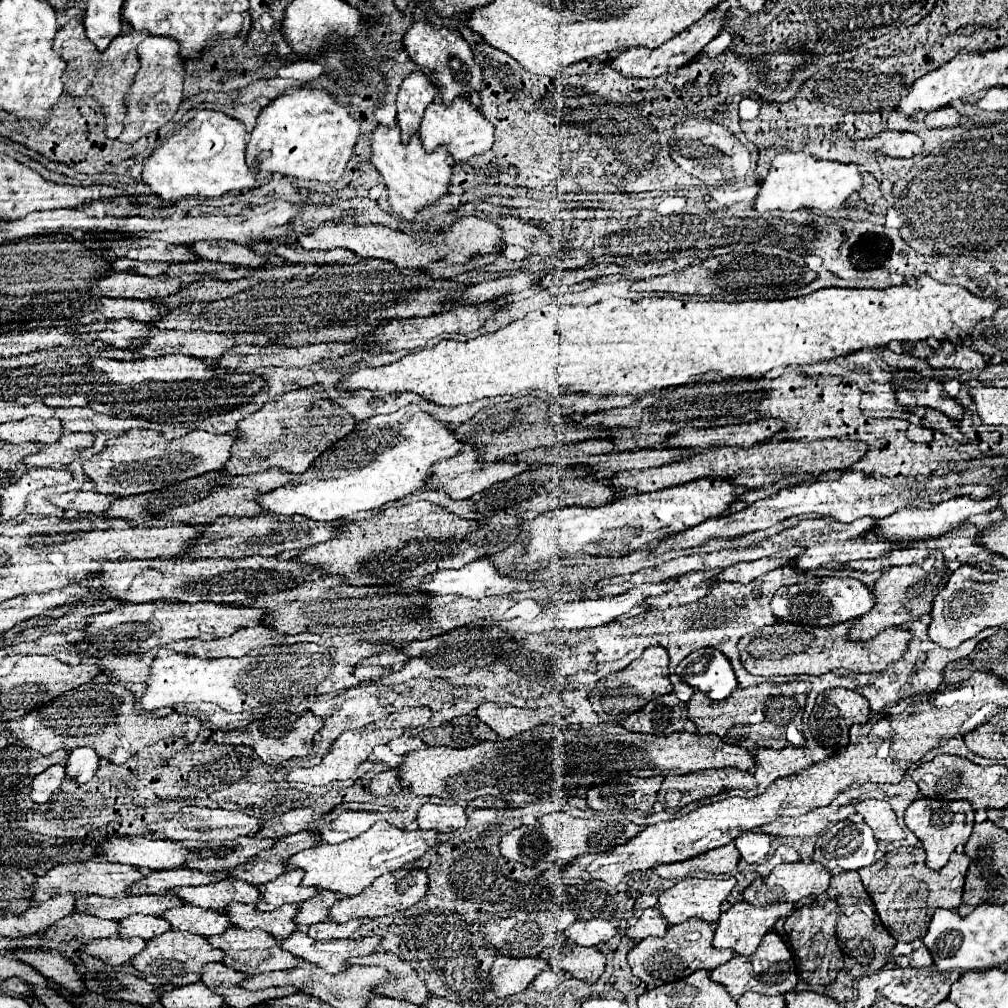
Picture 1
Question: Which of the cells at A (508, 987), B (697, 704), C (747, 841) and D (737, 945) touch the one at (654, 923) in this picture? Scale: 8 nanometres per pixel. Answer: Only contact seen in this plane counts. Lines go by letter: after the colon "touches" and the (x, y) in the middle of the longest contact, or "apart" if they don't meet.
A: apart
B: apart
C: apart
D: apart

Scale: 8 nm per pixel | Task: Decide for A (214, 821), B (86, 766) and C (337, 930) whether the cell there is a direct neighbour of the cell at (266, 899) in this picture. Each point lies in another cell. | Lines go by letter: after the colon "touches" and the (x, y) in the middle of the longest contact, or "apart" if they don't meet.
A: apart
B: apart
C: apart

